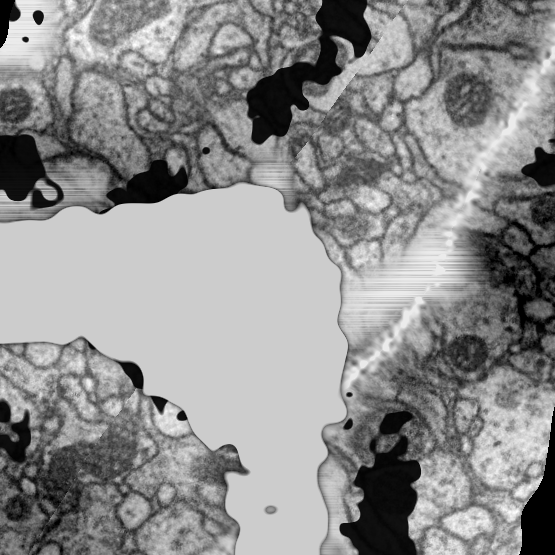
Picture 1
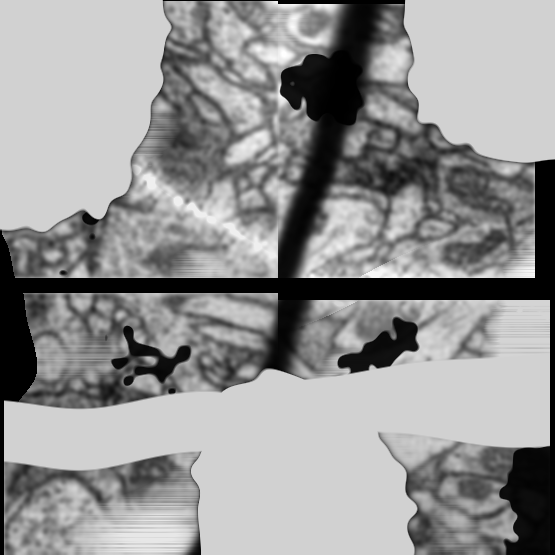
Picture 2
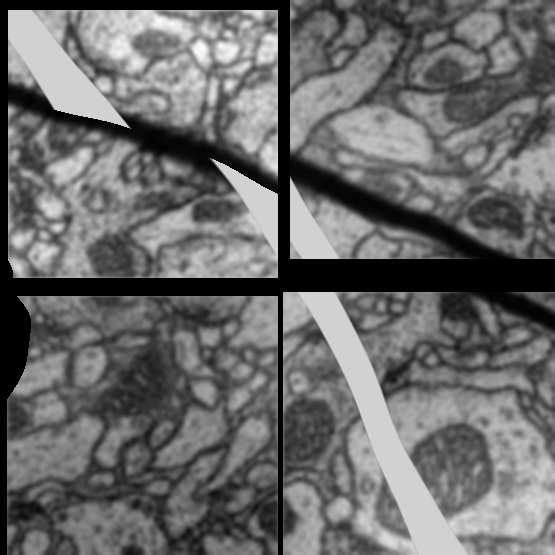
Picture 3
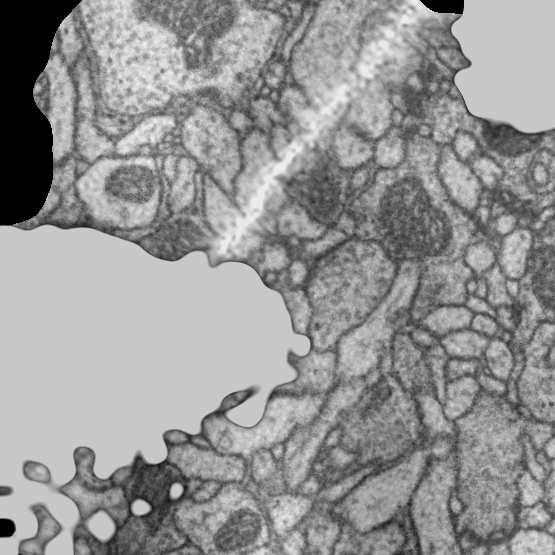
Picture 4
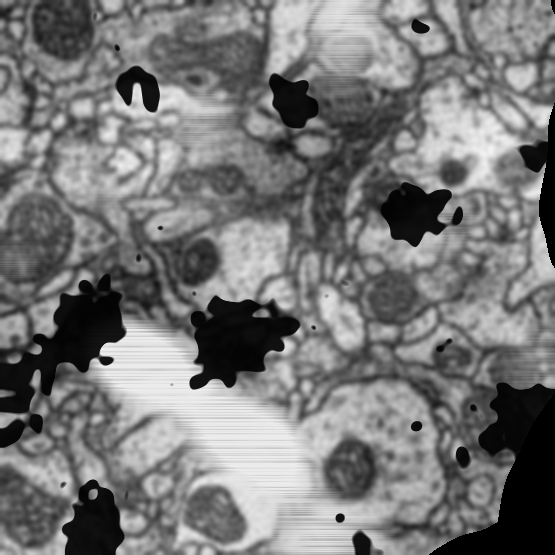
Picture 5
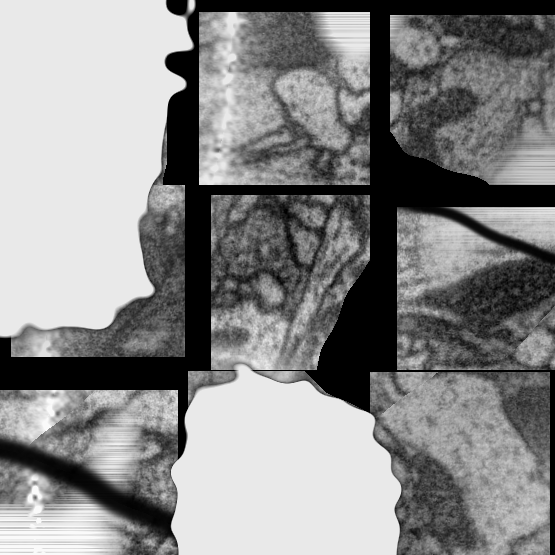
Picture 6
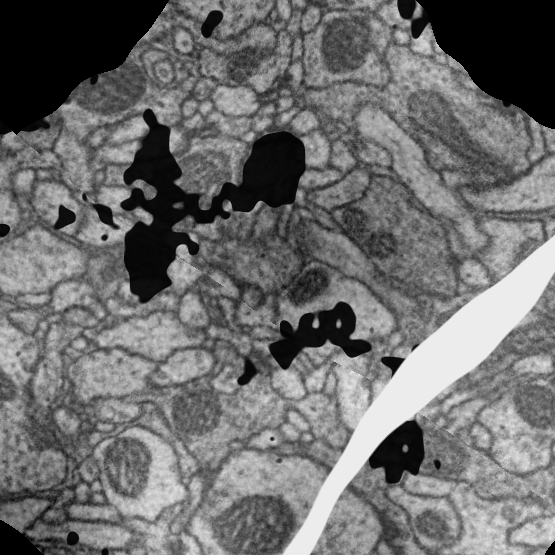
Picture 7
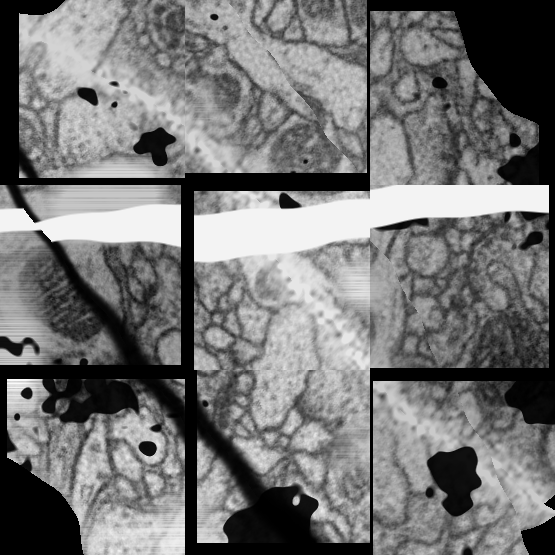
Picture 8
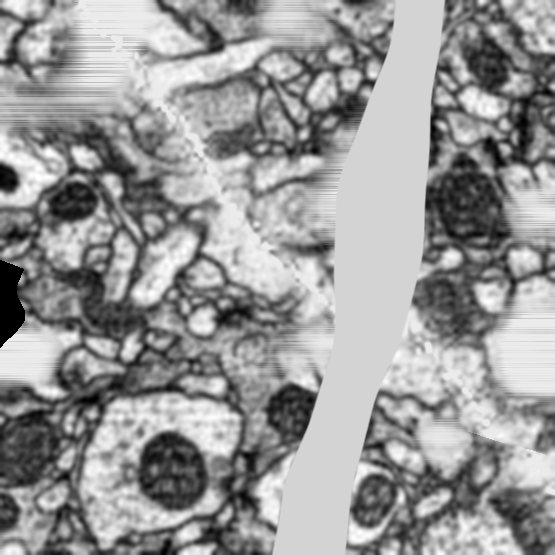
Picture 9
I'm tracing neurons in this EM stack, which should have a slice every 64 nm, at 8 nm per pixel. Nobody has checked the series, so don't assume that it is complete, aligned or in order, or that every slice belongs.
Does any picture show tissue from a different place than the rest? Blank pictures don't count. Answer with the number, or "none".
6

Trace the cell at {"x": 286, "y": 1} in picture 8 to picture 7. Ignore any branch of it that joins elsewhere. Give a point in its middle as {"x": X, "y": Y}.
{"x": 541, "y": 364}

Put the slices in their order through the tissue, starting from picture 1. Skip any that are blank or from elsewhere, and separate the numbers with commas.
1, 5, 7, 9, 4, 3, 2, 8

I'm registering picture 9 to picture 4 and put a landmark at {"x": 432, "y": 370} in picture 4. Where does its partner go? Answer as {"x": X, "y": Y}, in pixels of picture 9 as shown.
{"x": 290, "y": 102}

